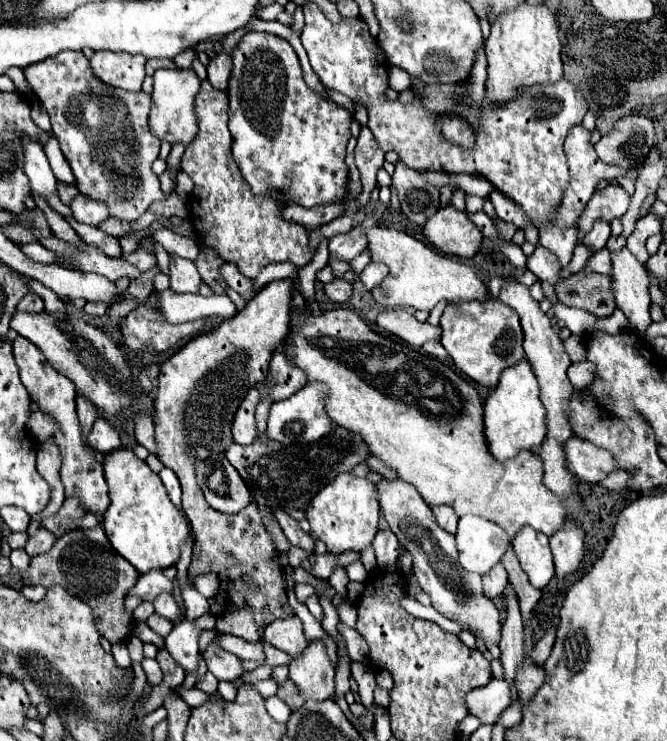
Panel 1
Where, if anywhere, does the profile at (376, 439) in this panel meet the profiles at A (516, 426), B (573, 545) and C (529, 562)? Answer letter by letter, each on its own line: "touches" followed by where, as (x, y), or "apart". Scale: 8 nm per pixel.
A: touches (489, 448)
B: touches (569, 521)
C: touches (533, 528)

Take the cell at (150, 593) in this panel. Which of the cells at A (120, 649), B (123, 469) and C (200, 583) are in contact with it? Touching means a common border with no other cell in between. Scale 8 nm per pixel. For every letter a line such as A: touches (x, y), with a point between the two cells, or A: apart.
A: apart
B: touches (150, 570)
C: apart

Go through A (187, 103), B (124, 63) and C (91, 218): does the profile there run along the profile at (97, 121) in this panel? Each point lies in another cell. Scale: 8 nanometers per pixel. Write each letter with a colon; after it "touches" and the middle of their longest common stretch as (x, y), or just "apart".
A: touches (148, 120)
B: touches (108, 84)
C: touches (99, 200)

